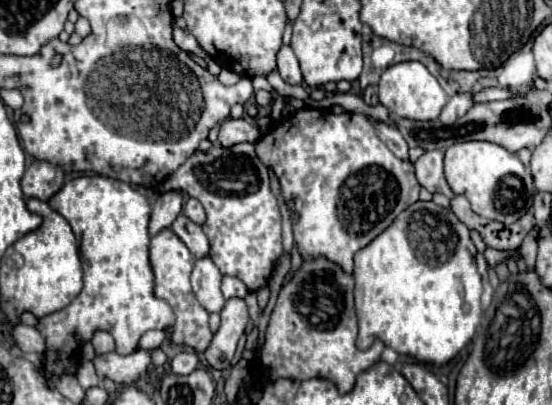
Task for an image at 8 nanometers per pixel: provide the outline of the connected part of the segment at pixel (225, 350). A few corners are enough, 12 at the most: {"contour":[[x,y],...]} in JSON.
{"contour":[[227,299],[205,359],[229,369],[249,321],[245,299]]}

